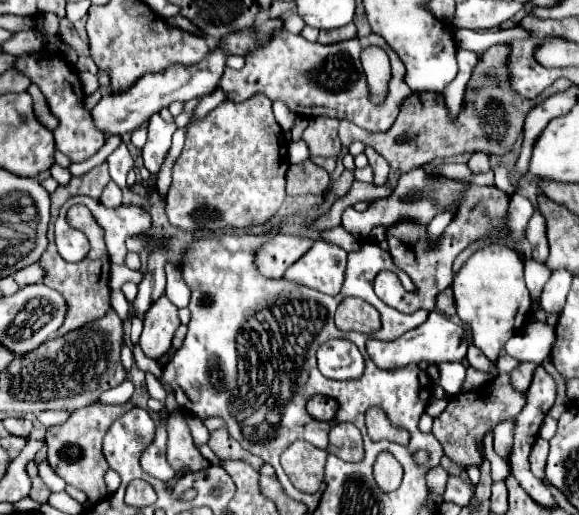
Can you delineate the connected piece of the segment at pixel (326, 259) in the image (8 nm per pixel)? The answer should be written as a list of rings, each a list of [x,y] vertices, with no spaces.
[[[316,241],[310,251],[306,251],[286,269],[284,279],[322,291],[326,295],[336,295],[344,281],[344,269],[346,251],[336,245]]]

